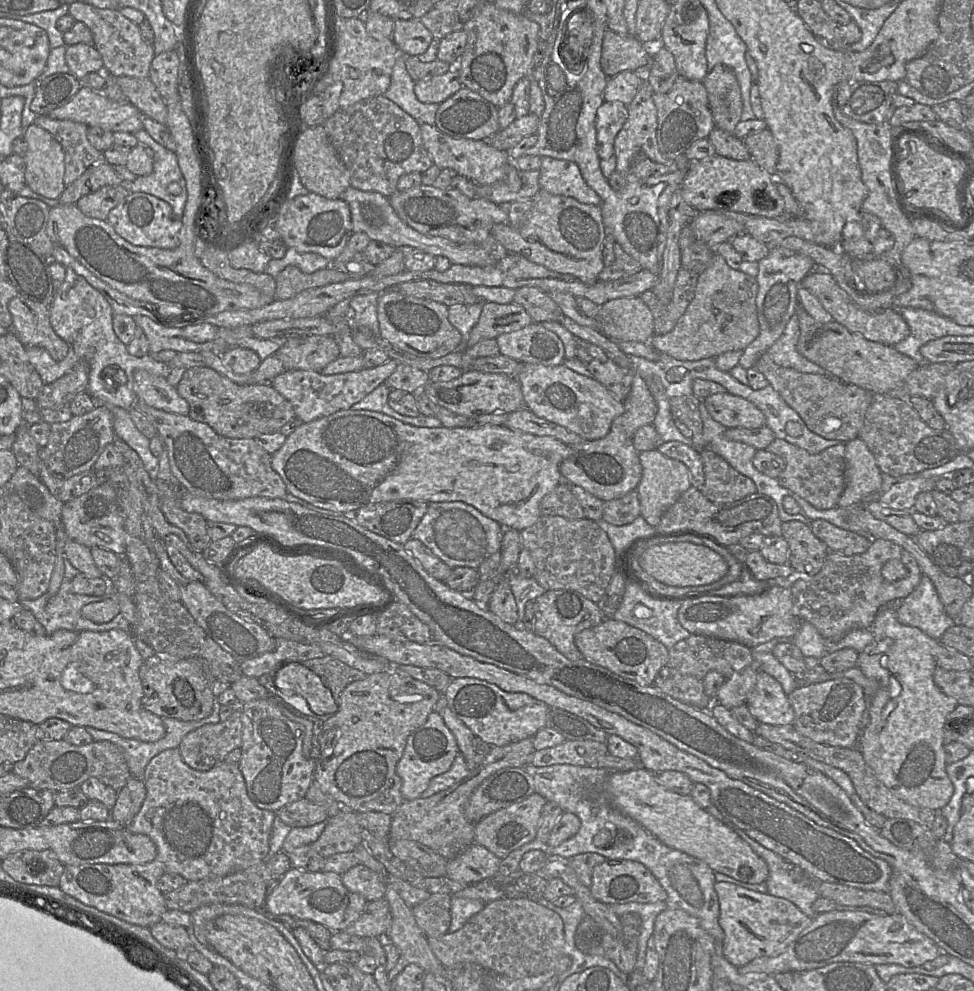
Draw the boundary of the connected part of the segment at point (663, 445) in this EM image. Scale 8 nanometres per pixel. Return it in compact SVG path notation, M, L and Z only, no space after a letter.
M679 441L659 442L656 449L665 456L682 462L689 470L691 486L701 490L704 471L700 451Z

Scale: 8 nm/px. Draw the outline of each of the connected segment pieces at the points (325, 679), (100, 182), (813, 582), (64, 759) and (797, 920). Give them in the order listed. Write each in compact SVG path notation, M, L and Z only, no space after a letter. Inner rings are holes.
M324 655L300 662L302 665L317 674L324 686L328 687L335 703L340 704L340 696L343 690L352 682L365 678L366 674L348 666L337 658Z
M104 160L91 165L73 183L65 187L59 204L76 204L77 201L104 186L121 185L122 179L117 175L112 165Z
M872 539L867 551L853 556L829 552L816 575L796 574L792 579L795 615L811 623L828 642L836 642L851 630L870 628L878 611L908 596L917 587L922 575L914 557L890 540ZM891 559L905 565L908 570L906 577L894 582L888 582L882 577L881 569Z
M65 739L38 740L25 758L13 764L12 772L29 782L29 787L60 792L79 786L88 778L97 778L118 791L132 777L123 751L108 741L92 741L83 746L73 745Z
M716 882L714 889L719 900L719 924L725 934L723 955L736 968L756 958L780 955L812 922L812 918L784 898L762 894L728 882Z

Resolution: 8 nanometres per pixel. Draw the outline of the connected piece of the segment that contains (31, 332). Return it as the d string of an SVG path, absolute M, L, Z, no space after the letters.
M18 295L10 300L8 309L13 318L12 331L25 347L42 347L56 361L67 356L67 343L51 326L49 306Z

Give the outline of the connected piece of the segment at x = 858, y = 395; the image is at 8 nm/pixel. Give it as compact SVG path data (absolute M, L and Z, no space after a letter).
M767 352L761 354L754 368L761 372L769 384L777 391L784 401L796 411L805 425L812 432L828 440L838 440L846 443L858 437L863 426L866 412L874 398L874 394L855 384L847 384L829 374L803 373L792 368L782 367L773 362Z

